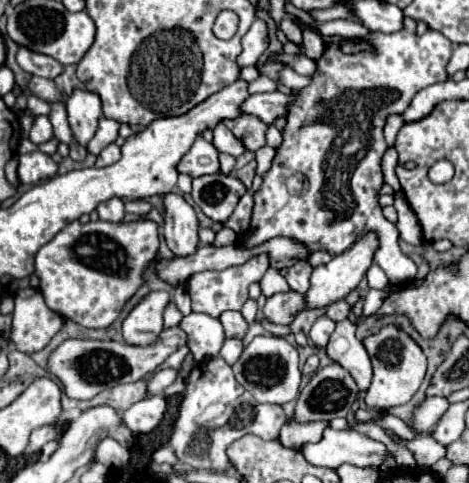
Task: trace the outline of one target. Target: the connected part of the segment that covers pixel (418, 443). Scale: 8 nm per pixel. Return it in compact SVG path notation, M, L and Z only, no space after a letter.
M385 431L387 435L389 435L389 439L395 443L395 445L399 445L399 447L405 447L405 449L409 449L413 455L415 455L415 461L419 463L419 465L433 465L435 461L439 461L445 453L447 453L447 447L443 447L443 445L439 445L433 437L429 437L429 435L417 435L415 439L401 439L401 437L397 437L393 431Z

